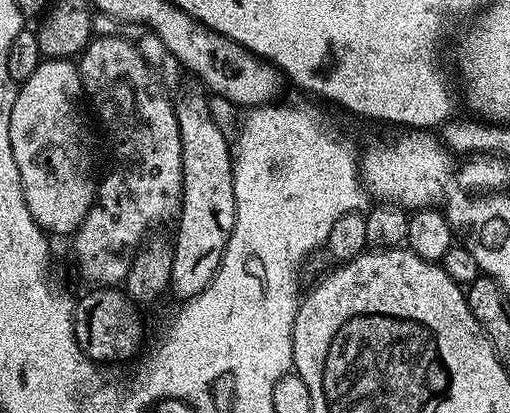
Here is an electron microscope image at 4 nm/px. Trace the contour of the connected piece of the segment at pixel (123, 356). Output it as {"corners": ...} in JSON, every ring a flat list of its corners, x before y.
{"corners":[[95,287,73,305,75,338,84,355,100,363,127,361,143,345,140,306,119,287]]}

